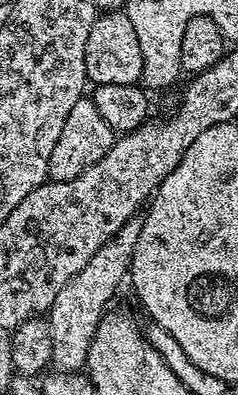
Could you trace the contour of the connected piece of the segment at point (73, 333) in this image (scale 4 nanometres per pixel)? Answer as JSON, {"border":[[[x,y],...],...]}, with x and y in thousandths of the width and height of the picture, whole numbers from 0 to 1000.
{"border":[[[555,552],[475,592],[357,663],[357,676],[324,684],[324,694],[298,699],[298,709],[265,727],[256,744],[223,754],[223,775],[193,792],[206,815],[206,851],[223,856],[223,896],[214,922],[235,934],[269,942],[328,942],[366,919],[374,876],[391,876],[391,846],[408,846],[408,825],[424,805],[458,785],[466,757],[500,729],[500,716],[538,706],[550,666],[559,663],[559,633],[576,633],[576,603],[592,603],[597,554]]]}

